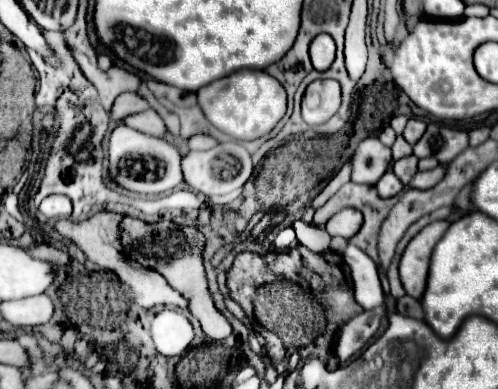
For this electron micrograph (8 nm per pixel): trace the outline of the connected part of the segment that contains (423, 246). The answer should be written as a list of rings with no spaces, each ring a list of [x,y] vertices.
[[[446,220],[432,222],[422,232],[418,232],[406,246],[406,250],[400,258],[400,280],[402,280],[402,286],[408,296],[412,296],[416,300],[422,298],[424,288],[426,288],[430,254],[448,226],[450,224]]]

